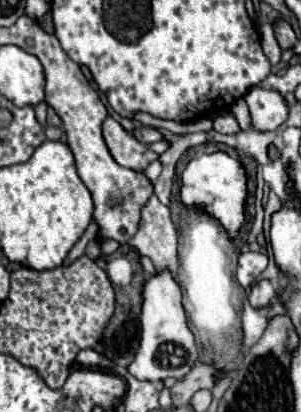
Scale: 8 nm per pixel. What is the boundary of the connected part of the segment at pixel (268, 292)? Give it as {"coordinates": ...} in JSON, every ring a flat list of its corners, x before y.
{"coordinates":[[261,280,253,286,249,294,249,304,259,310,259,308,267,308,273,298,275,298,275,286,269,280]]}

